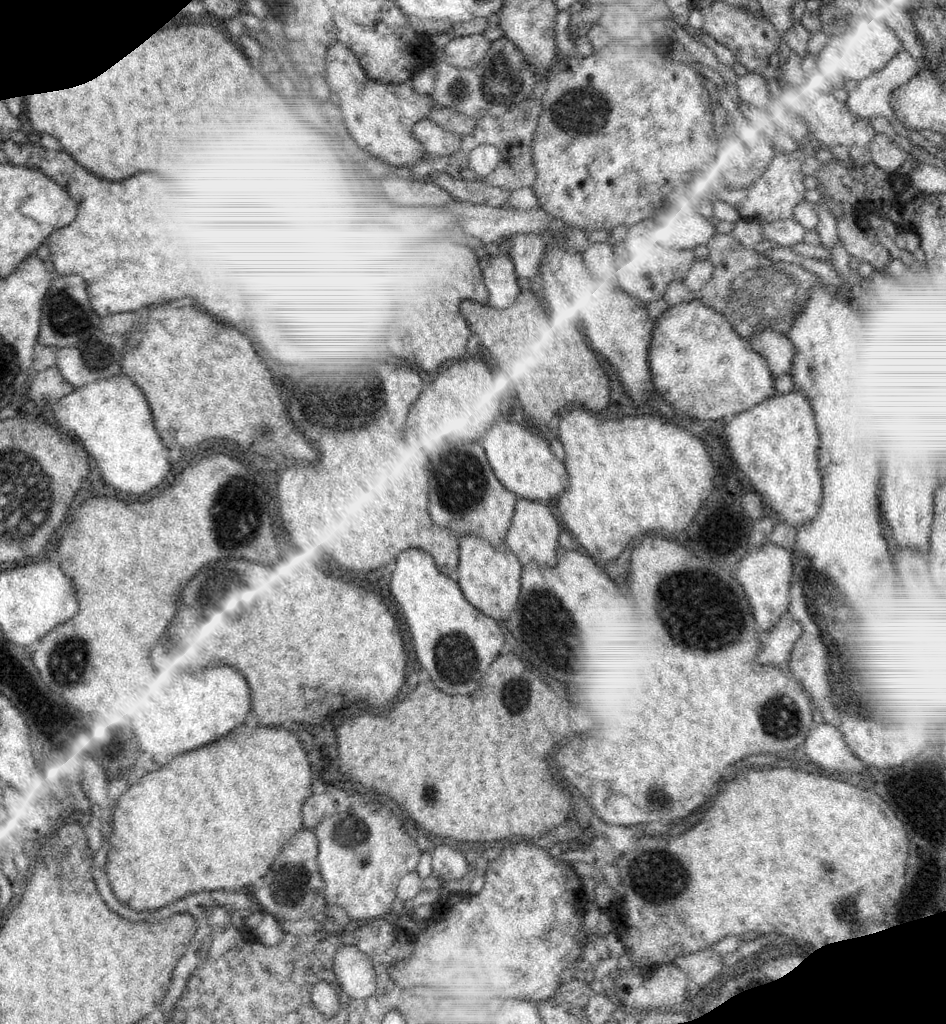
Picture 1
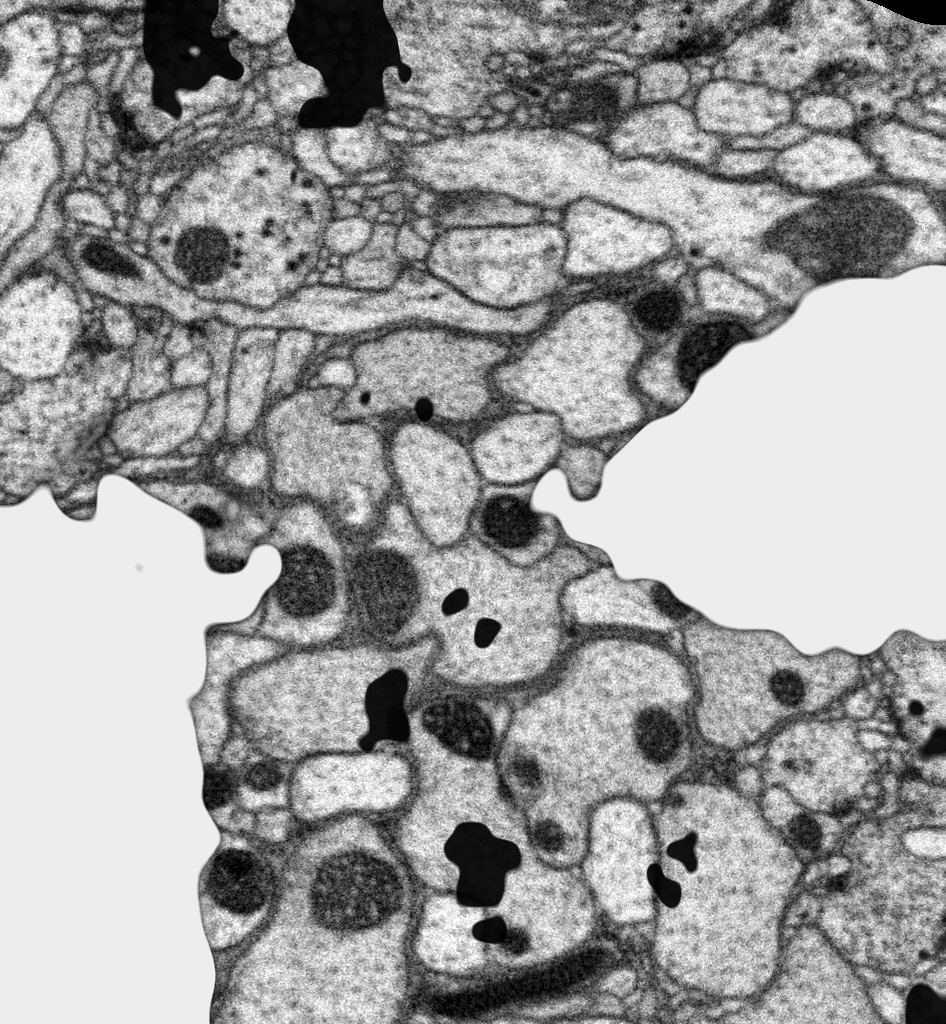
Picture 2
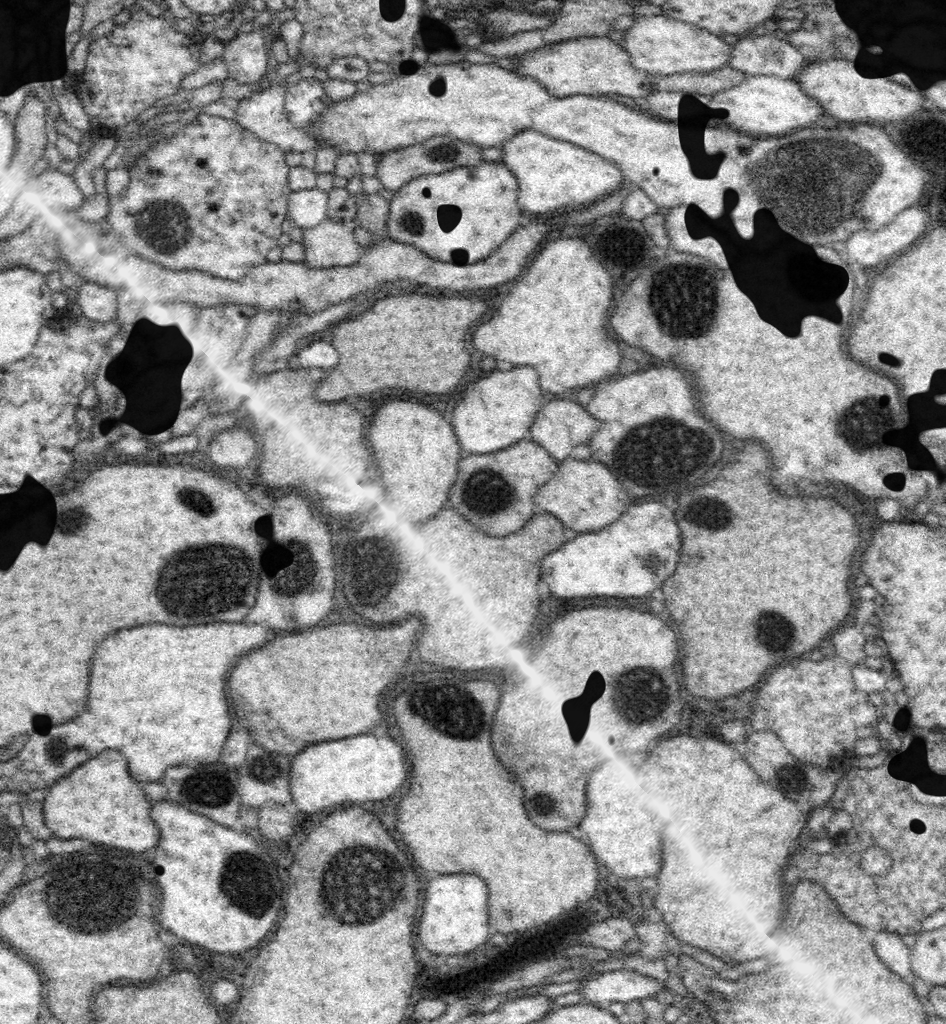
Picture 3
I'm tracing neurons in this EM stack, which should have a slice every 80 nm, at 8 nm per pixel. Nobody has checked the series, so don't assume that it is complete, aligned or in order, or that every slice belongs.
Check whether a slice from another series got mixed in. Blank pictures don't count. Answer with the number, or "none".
none

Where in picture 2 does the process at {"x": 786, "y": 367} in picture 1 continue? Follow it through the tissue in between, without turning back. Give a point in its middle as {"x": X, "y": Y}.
{"x": 498, "y": 210}

